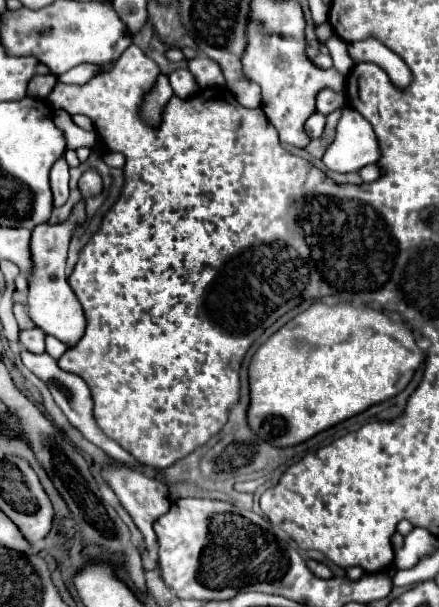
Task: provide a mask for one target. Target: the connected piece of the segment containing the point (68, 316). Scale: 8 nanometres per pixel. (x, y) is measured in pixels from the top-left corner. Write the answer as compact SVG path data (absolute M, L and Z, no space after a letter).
M86 169L78 181L82 199L80 203L74 207L76 211L70 213L70 217L62 223L56 225L36 225L32 229L32 237L30 237L30 255L32 255L32 271L28 277L28 315L34 321L36 327L40 327L44 333L56 337L58 341L66 343L68 347L74 347L82 335L84 335L84 311L82 305L78 303L74 291L70 289L68 281L66 281L66 253L68 253L68 243L72 239L72 233L78 225L82 225L86 221L86 211L84 209L84 201L100 195L102 193L102 177L98 175L98 171L94 169Z

